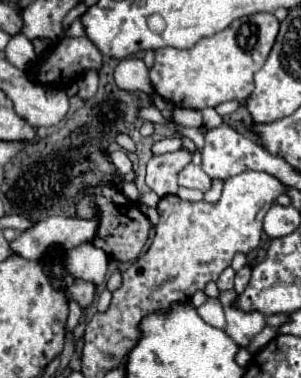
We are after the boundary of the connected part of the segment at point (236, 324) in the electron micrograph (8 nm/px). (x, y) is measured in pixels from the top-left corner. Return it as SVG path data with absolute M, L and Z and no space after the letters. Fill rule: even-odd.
M222 290L220 292L220 302L224 306L224 314L226 314L226 334L242 348L246 348L250 344L250 340L266 326L266 318L262 312L244 312L240 308L236 308L236 300L238 294L236 290Z

